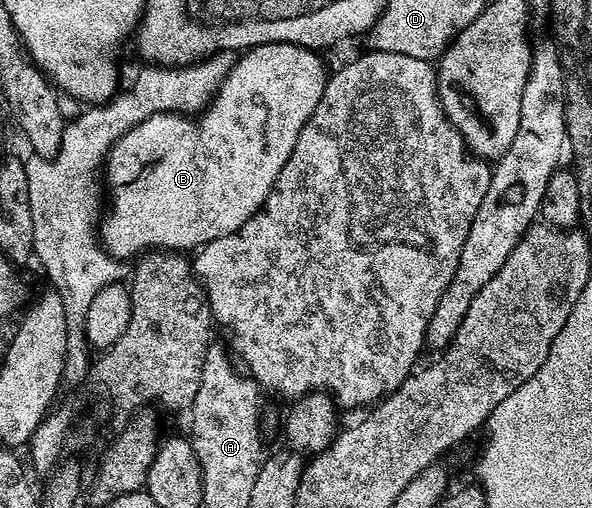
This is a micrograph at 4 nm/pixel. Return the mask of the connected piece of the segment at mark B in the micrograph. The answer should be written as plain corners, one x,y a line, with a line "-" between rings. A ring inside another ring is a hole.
263,43
257,47
247,48
235,60
212,102
195,117
189,117
187,114
150,116
121,136
110,148
106,160
106,170
108,169
106,214
98,227
98,239
103,250
117,261
132,258
135,260
153,249
192,253
218,237
226,237
242,229
242,225
246,225
246,221
250,221
250,217
258,213
266,197
270,197
270,189
274,189
274,181
278,181
278,173
282,173
282,165
286,165
286,161
290,161
290,153
294,153
294,141
298,141
298,133
302,133
302,125
310,121
310,113
314,113
314,109
318,109
318,101
322,101
322,93
328,83
329,72
324,71
324,63
316,55
319,54
313,48
299,47
296,43

